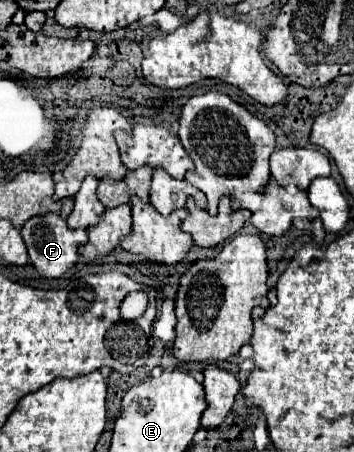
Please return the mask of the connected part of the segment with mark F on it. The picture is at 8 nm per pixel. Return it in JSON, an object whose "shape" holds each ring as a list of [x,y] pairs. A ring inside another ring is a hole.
{"shape":[[[47,212],[43,216],[33,216],[29,218],[23,226],[21,226],[21,236],[27,244],[27,250],[29,250],[29,260],[31,264],[37,268],[37,272],[45,278],[59,278],[63,276],[77,260],[79,260],[79,254],[77,254],[77,246],[79,244],[85,244],[87,240],[87,230],[83,228],[77,228],[77,230],[71,230],[67,226],[67,222],[55,214],[55,212]]]}

